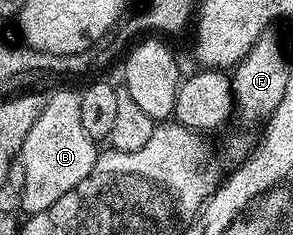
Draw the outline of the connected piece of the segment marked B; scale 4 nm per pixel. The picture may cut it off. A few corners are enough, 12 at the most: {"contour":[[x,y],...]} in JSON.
{"contour":[[77,89],[51,93],[20,155],[27,215],[92,172]]}

